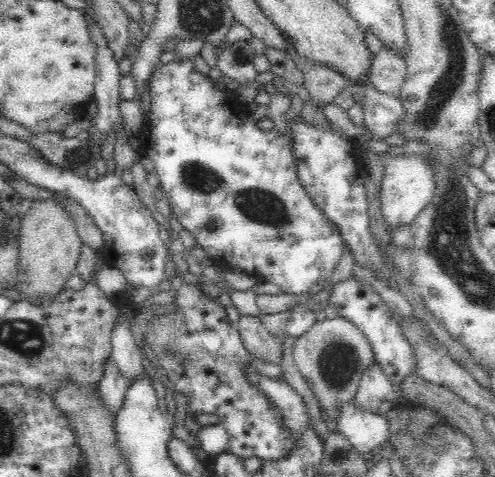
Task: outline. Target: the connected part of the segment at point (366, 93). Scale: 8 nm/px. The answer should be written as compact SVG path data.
M354 82L347 84L355 102L359 102L364 109L363 124L372 134L372 139L381 141L397 132L397 124L405 115L403 102L374 87L362 87Z

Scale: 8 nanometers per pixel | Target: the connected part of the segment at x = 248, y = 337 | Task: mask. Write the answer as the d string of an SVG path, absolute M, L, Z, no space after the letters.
M244 316L237 327L243 346L264 362L279 364L282 358L281 338L271 336L258 318Z

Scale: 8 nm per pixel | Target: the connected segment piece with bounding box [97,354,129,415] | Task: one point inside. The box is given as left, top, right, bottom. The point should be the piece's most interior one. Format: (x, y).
(112, 386)

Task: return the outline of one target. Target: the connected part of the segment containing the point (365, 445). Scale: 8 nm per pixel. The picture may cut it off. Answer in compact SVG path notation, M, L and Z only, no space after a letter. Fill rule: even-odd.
M352 396L352 401L346 405L339 407L337 413L336 423L339 431L348 439L348 443L352 445L352 448L361 454L367 456L374 451L378 451L379 448L383 448L386 440L388 440L388 422L384 416L380 414L372 413L367 409L358 407L355 396Z

